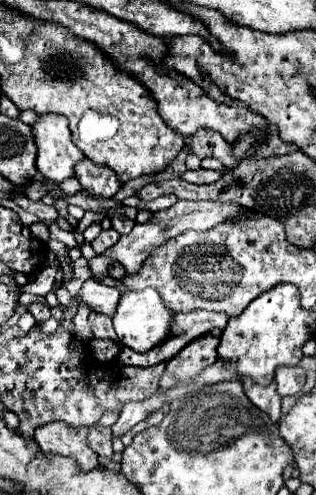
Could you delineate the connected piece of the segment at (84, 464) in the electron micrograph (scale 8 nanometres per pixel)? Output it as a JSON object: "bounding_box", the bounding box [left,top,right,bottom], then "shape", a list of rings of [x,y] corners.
{"bounding_box":[35,421,99,471],"shape":[[[61,421],[47,423],[35,431],[35,441],[47,459],[53,455],[69,457],[81,471],[99,467],[99,457],[87,445],[87,429],[73,429]]]}

